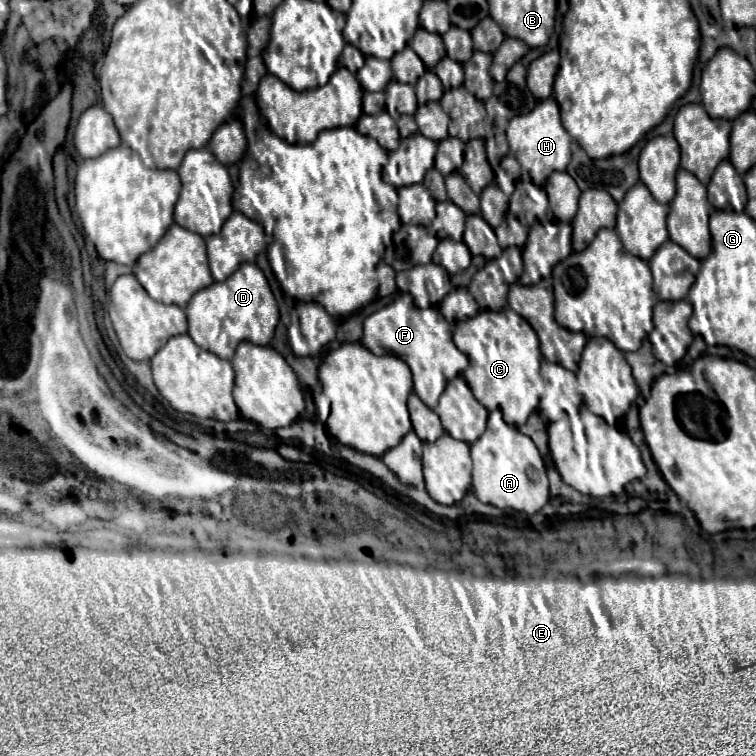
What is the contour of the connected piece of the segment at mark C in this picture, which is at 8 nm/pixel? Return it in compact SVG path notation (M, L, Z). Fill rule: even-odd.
M510 306L498 312L492 310L490 314L482 310L474 318L458 322L454 328L454 344L470 360L470 366L464 372L464 380L468 382L468 386L472 386L476 400L486 410L500 408L504 420L510 426L522 426L528 420L528 416L538 410L538 402L540 402L538 392L542 392L542 384L540 384L542 352L536 346L538 336L524 318L512 312ZM500 330L504 330L506 336Z

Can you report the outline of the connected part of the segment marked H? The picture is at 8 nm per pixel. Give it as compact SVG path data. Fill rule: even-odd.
M552 96L542 100L532 112L512 118L508 128L506 128L506 138L508 138L508 144L510 144L510 154L508 152L506 156L514 156L520 162L520 177L515 183L515 187L518 182L526 181L534 182L534 185L538 184L538 187L544 188L544 185L542 185L544 180L556 170L566 170L566 166L572 158L572 150L570 150L572 138L560 122L560 108L558 108L558 102ZM521 166L524 170L528 170L528 174L532 176L532 181Z

